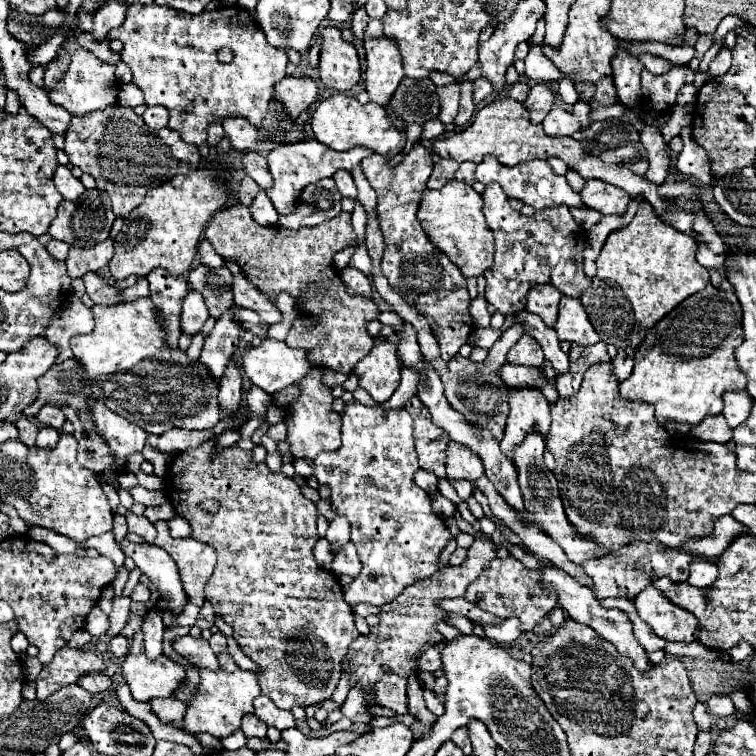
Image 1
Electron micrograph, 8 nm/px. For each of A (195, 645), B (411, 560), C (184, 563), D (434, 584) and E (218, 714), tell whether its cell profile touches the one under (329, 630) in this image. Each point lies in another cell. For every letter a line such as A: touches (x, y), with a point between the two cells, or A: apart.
A: apart
B: touches (344, 598)
C: touches (214, 565)
D: touches (345, 653)
E: touches (258, 683)

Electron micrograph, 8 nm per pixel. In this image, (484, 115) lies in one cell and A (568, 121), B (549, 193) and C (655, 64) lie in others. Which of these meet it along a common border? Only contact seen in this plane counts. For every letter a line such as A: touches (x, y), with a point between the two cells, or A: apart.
A: touches (552, 135)
B: touches (506, 164)
C: apart

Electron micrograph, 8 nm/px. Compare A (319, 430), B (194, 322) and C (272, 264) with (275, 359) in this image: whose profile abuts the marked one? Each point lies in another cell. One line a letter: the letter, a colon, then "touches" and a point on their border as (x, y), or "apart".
A: touches (304, 377)
B: apart
C: touches (301, 348)

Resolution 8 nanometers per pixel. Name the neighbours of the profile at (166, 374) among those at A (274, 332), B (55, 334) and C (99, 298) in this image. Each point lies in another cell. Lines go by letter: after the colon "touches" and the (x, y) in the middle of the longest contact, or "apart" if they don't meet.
A: apart
B: touches (82, 333)
C: touches (109, 305)

